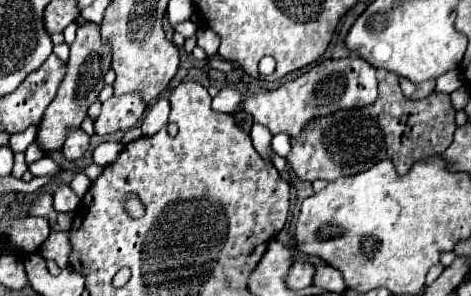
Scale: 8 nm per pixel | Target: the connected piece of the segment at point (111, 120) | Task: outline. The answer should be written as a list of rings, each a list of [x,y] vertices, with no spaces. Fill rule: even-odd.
[[[128,93],[122,97],[110,97],[102,105],[102,113],[98,121],[94,123],[98,135],[114,133],[118,129],[130,129],[134,127],[146,111],[144,101],[140,101],[138,93]]]

